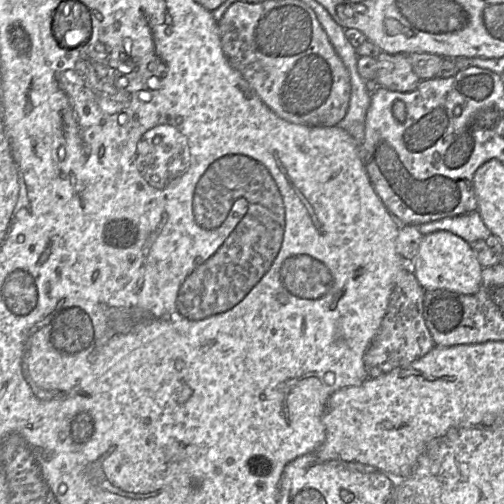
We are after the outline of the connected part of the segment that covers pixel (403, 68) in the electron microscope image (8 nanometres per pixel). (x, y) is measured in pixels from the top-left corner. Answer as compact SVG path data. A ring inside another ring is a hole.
M382 51L376 60L377 73L374 81L378 87L397 92L411 92L421 81L405 54L388 54Z

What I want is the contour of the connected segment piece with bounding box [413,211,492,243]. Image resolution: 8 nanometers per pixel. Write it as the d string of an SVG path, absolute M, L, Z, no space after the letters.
M478 211L413 226L417 227L423 235L444 230L461 237L468 243L486 240L492 235Z

